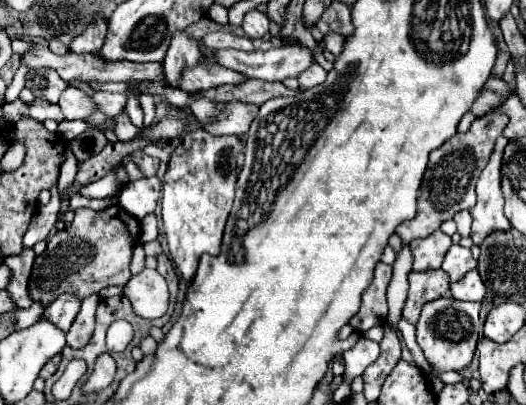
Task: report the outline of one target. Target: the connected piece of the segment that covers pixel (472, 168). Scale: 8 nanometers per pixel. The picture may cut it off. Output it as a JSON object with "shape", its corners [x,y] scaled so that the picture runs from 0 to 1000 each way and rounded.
{"shape":[[[945,269],[907,289],[888,328],[869,328],[857,348],[850,348],[842,363],[827,368],[816,388],[816,407],[797,467],[793,491],[793,531],[781,546],[770,546],[755,560],[755,580],[766,600],[781,600],[789,590],[816,585],[823,570],[838,560],[842,546],[861,541],[865,526],[880,516],[895,516],[903,506],[903,452],[918,422],[918,412],[930,398],[930,383],[937,378],[941,343],[956,328],[964,309],[964,284],[949,279]]]}

